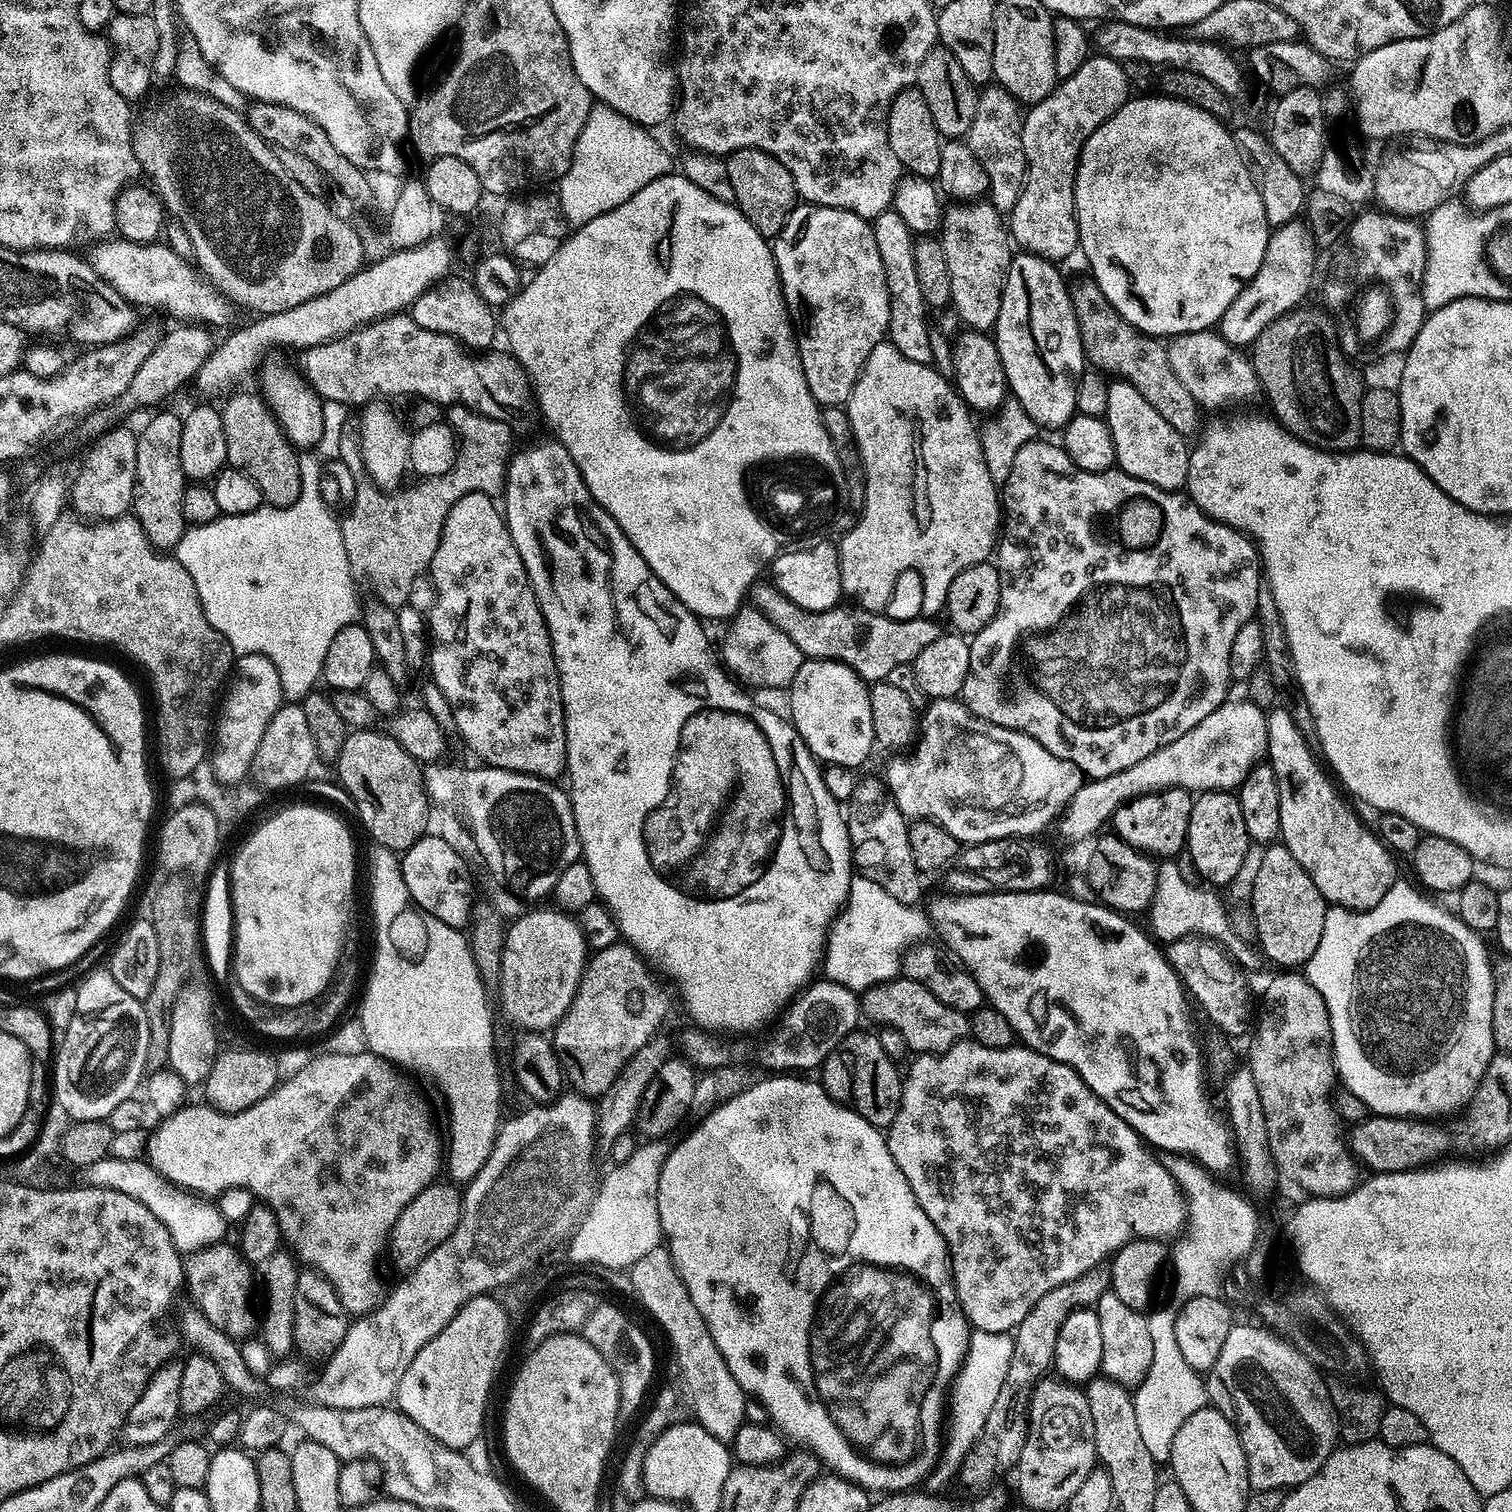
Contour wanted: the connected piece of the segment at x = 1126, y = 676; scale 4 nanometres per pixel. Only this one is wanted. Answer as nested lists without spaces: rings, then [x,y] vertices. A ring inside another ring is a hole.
[[[1035,438],[1030,440],[1018,450],[1015,455],[1014,466],[1011,467],[1010,478],[1006,479],[1006,482],[1002,486],[1002,531],[999,533],[998,543],[994,549],[994,563],[1000,575],[1000,609],[994,614],[991,622],[983,630],[975,633],[970,640],[970,668],[974,668],[974,666],[980,666],[982,668],[982,672],[980,672],[982,674],[982,680],[980,680],[980,684],[982,684],[980,686],[980,702],[976,704],[976,700],[972,700],[972,686],[970,686],[970,680],[972,678],[966,678],[962,693],[962,702],[977,716],[978,713],[982,712],[982,698],[988,698],[986,694],[982,694],[984,682],[988,682],[990,686],[998,686],[998,684],[1006,686],[1010,682],[1010,692],[1006,690],[1006,714],[1002,712],[1002,700],[1000,700],[1000,714],[994,716],[994,723],[998,726],[1006,726],[1015,732],[1025,732],[1027,736],[1035,740],[1039,736],[1042,736],[1043,742],[1044,738],[1048,738],[1048,728],[1052,726],[1052,722],[1064,714],[1064,678],[1092,678],[1094,684],[1096,684],[1094,686],[1096,688],[1096,698],[1094,698],[1094,706],[1092,706],[1094,708],[1092,710],[1092,724],[1094,724],[1094,728],[1088,732],[1090,734],[1088,744],[1078,744],[1076,748],[1072,748],[1072,754],[1070,756],[1074,758],[1074,766],[1078,766],[1078,770],[1083,772],[1085,777],[1097,780],[1098,778],[1106,778],[1110,774],[1118,774],[1118,770],[1126,770],[1126,766],[1134,766],[1134,762],[1142,762],[1142,758],[1154,754],[1154,750],[1158,750],[1162,746],[1174,742],[1174,738],[1182,738],[1182,734],[1186,734],[1186,730],[1194,730],[1194,726],[1198,726],[1198,722],[1202,722],[1202,718],[1206,718],[1206,714],[1214,714],[1216,707],[1229,699],[1230,692],[1228,692],[1228,684],[1230,685],[1230,681],[1232,680],[1232,675],[1230,674],[1230,646],[1234,646],[1234,637],[1238,635],[1238,630],[1242,630],[1242,626],[1246,626],[1246,622],[1256,616],[1256,603],[1260,595],[1262,595],[1262,561],[1258,555],[1257,545],[1245,533],[1230,527],[1223,520],[1212,519],[1192,499],[1185,495],[1183,491],[1167,492],[1158,486],[1150,486],[1150,482],[1142,482],[1138,478],[1134,478],[1130,474],[1119,470],[1087,472],[1078,466],[1074,466],[1074,462],[1070,462],[1070,458],[1059,443],[1047,444],[1042,439]],[[1052,666],[1058,666],[1060,670],[1056,670],[1056,676],[1052,676],[1052,670],[1050,670],[1050,706],[1048,706],[1048,670],[1046,668],[1052,668]]]

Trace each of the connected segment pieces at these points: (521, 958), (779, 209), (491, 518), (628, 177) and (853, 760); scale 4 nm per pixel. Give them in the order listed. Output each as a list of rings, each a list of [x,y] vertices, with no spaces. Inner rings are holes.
[[[544,906],[533,907],[536,908],[533,912],[521,911],[511,921],[513,924],[507,925],[505,946],[502,950],[500,1003],[503,1015],[509,1018],[513,1025],[521,1024],[521,1029],[547,1033],[555,1029],[574,1002],[584,969],[588,966],[590,947],[589,937],[585,935],[581,921],[575,915],[556,906],[540,907]]]
[[[743,148],[727,157],[730,170],[730,182],[734,186],[735,205],[741,214],[748,219],[750,226],[758,230],[766,238],[775,238],[786,226],[790,214],[796,208],[798,197],[794,178],[778,158],[774,158],[766,150]]]
[[[471,492],[458,498],[454,506],[450,506],[450,514],[446,514],[444,519],[444,529],[438,533],[438,550],[434,550],[434,558],[430,565],[430,579],[436,586],[436,604],[426,616],[426,628],[430,633],[430,651],[427,653],[426,661],[428,660],[429,666],[432,667],[431,681],[442,690],[442,694],[446,694],[446,702],[450,702],[450,710],[454,714],[456,723],[455,731],[460,732],[461,738],[468,743],[469,750],[474,755],[481,756],[484,759],[481,761],[487,767],[524,772],[528,776],[538,776],[549,782],[555,781],[557,779],[555,776],[559,772],[561,775],[568,766],[560,675],[556,669],[556,659],[544,615],[536,601],[532,583],[528,581],[528,571],[510,538],[510,530],[508,523],[504,520],[504,513],[493,497],[485,492]]]
[[[597,103],[593,107],[585,128],[577,138],[570,168],[558,180],[560,210],[563,223],[569,229],[575,230],[586,226],[586,222],[594,222],[594,218],[614,210],[614,206],[622,206],[622,202],[626,202],[630,198],[634,198],[634,194],[638,194],[638,190],[642,190],[642,186],[650,186],[650,182],[667,176],[673,171],[671,154],[652,135],[653,133],[644,125],[636,124],[630,118],[618,114],[618,110],[614,110],[610,106]]]
[[[805,659],[790,681],[790,688],[787,715],[817,761],[853,770],[867,762],[876,735],[870,718],[869,685],[861,676],[837,660]]]

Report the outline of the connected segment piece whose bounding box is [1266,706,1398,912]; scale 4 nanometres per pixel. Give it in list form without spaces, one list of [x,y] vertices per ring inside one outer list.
[[[1273,707],[1267,713],[1268,721],[1266,722],[1268,735],[1266,762],[1274,770],[1274,778],[1278,778],[1279,839],[1284,847],[1290,850],[1290,854],[1298,858],[1302,870],[1310,874],[1314,886],[1318,886],[1322,898],[1327,900],[1329,905],[1350,908],[1354,912],[1370,910],[1378,906],[1378,902],[1386,898],[1386,890],[1390,890],[1390,886],[1396,884],[1398,873],[1396,873],[1395,862],[1397,861],[1375,831],[1369,825],[1367,828],[1360,821],[1359,814],[1340,797],[1341,789],[1326,771],[1321,757],[1317,755],[1312,746],[1307,744],[1306,738],[1303,737],[1302,731],[1298,730],[1298,725],[1294,722],[1289,709],[1280,707]]]

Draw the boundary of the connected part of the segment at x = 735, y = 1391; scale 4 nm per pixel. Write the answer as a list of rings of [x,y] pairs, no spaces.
[[[659,1246],[639,1258],[638,1262],[634,1262],[632,1265],[630,1275],[632,1275],[630,1288],[632,1284],[641,1306],[660,1323],[661,1330],[665,1332],[667,1343],[670,1344],[676,1340],[674,1348],[680,1348],[680,1364],[684,1364],[684,1372],[688,1372],[688,1384],[692,1384],[692,1396],[696,1396],[696,1408],[700,1408],[700,1416],[695,1420],[695,1423],[702,1425],[710,1434],[714,1434],[714,1438],[731,1442],[734,1434],[738,1434],[740,1427],[746,1423],[744,1419],[746,1394],[742,1390],[742,1386],[738,1386],[734,1374],[730,1374],[730,1366],[726,1366],[726,1358],[722,1358],[718,1346],[714,1346],[714,1338],[710,1338],[710,1330],[706,1326],[702,1314],[698,1314],[698,1306],[694,1306],[694,1298],[690,1298],[667,1247]]]

